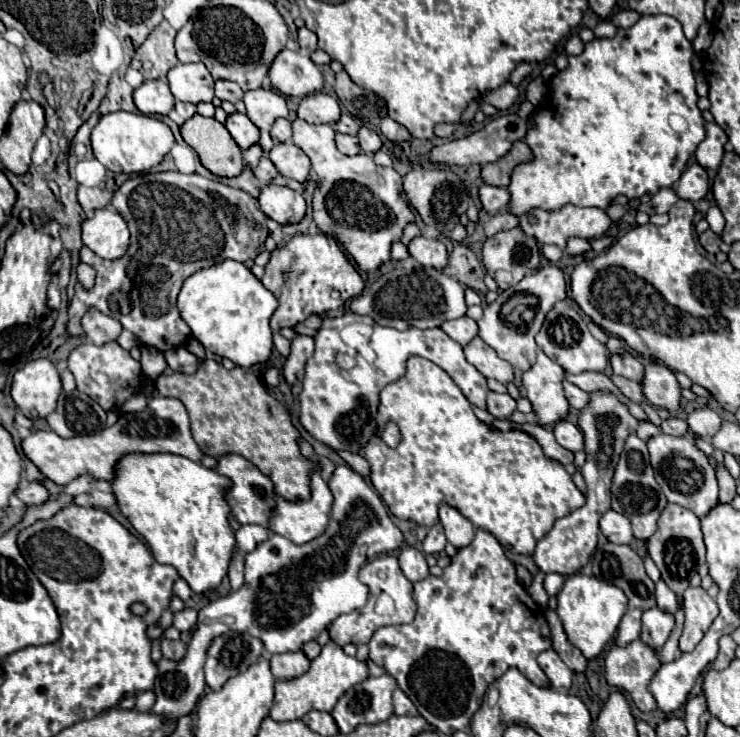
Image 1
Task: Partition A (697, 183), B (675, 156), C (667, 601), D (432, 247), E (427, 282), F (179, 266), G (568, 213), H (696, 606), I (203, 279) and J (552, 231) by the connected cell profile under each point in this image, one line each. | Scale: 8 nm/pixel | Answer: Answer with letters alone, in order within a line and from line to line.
A
B
C
D
E
F
G J
H
I

